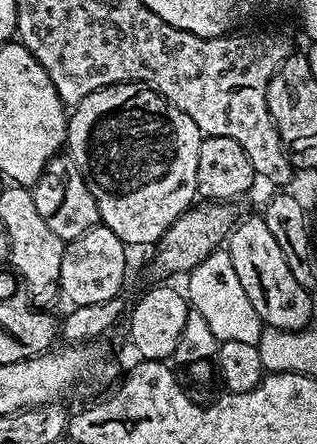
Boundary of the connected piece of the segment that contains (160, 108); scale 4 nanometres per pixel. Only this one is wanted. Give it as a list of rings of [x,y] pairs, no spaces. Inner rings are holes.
[[[122,82],[119,86],[106,86],[89,96],[85,96],[79,101],[78,106],[70,111],[67,120],[67,144],[65,150],[86,175],[89,192],[93,192],[93,200],[97,200],[102,225],[108,226],[128,247],[134,248],[134,246],[147,245],[150,247],[152,244],[158,243],[161,235],[196,201],[197,156],[201,152],[204,137],[204,134],[197,128],[197,124],[193,124],[193,120],[189,120],[189,116],[185,116],[185,112],[181,112],[181,108],[177,108],[167,101],[159,93],[158,89],[141,82]]]

